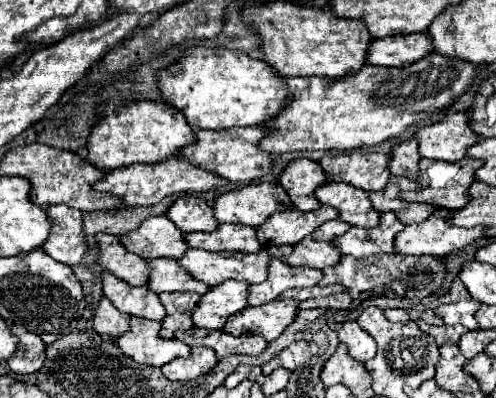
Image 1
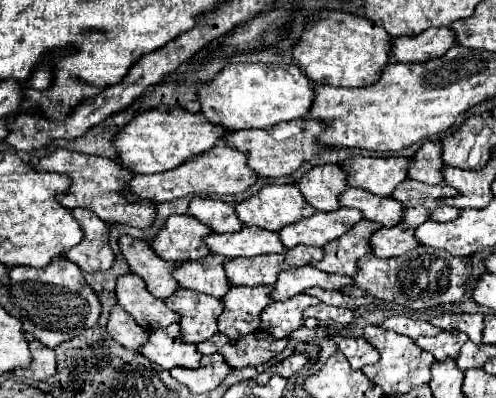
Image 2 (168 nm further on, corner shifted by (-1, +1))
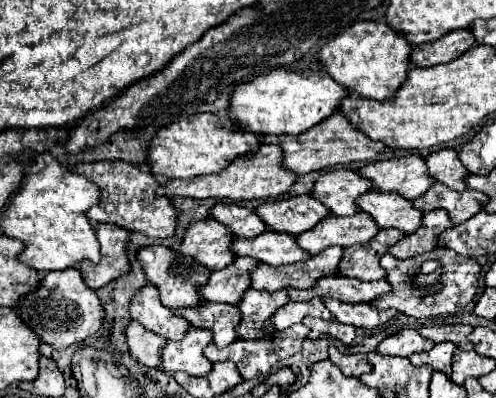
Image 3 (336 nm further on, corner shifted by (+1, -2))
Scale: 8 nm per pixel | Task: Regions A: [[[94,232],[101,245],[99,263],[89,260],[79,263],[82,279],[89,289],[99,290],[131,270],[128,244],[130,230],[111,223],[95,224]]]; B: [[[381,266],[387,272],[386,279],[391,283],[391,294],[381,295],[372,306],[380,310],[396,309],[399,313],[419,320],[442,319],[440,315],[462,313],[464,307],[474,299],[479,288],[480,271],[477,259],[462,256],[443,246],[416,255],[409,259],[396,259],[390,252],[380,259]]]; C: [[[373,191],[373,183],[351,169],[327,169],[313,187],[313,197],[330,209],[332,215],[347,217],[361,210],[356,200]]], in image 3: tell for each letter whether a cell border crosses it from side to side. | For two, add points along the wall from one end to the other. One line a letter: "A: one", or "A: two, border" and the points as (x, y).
A: one
B: one
C: one

